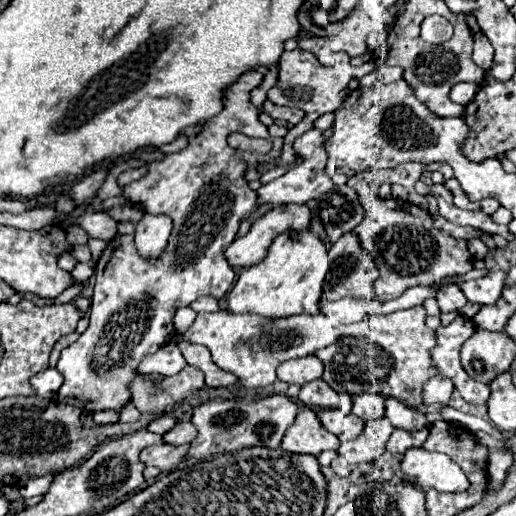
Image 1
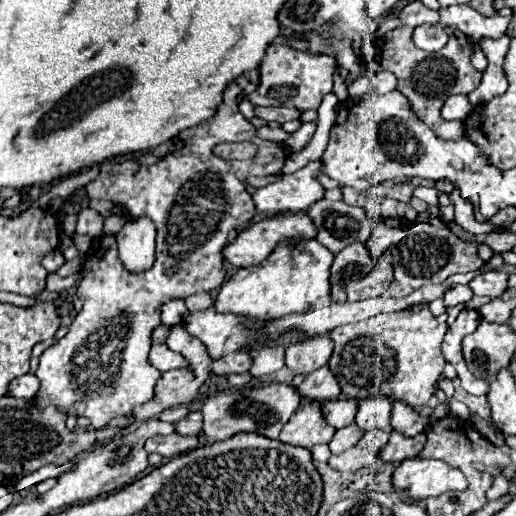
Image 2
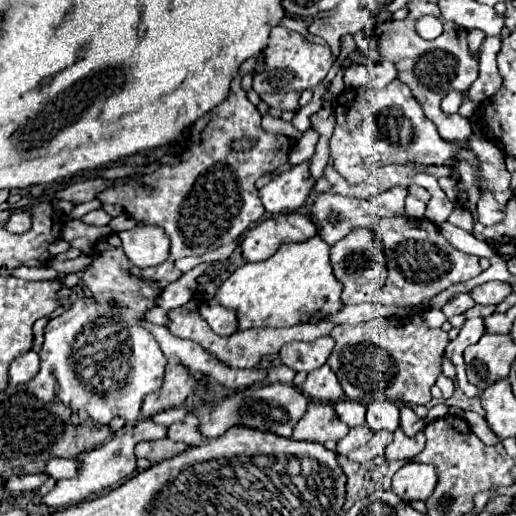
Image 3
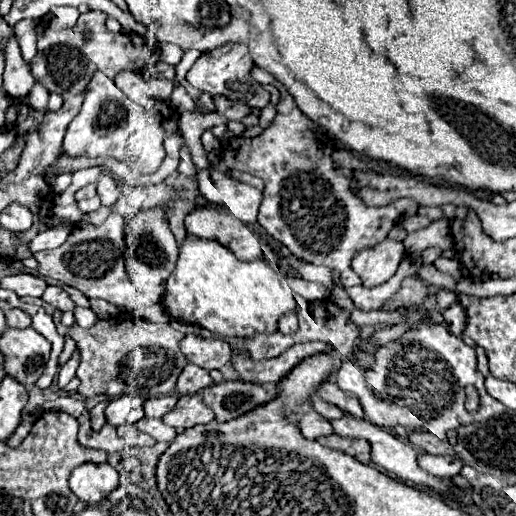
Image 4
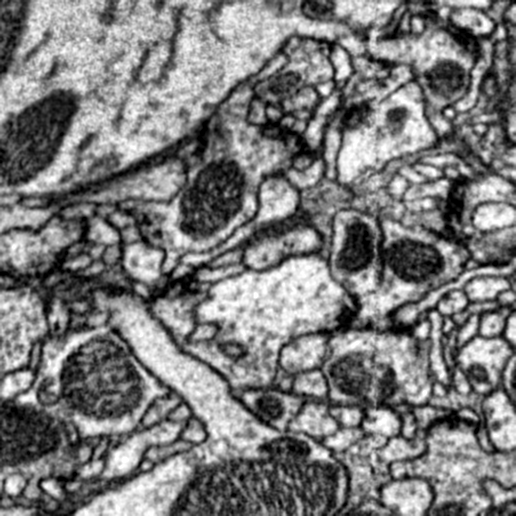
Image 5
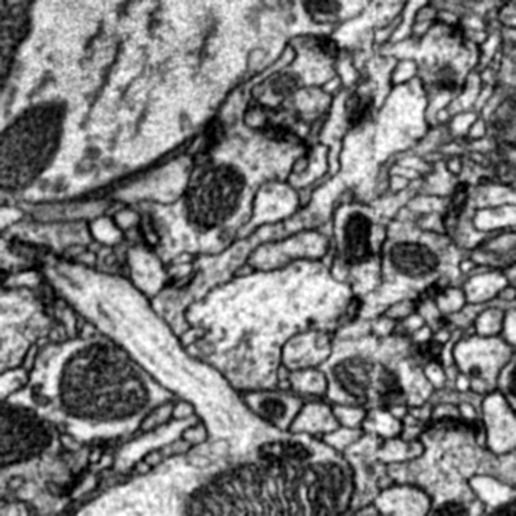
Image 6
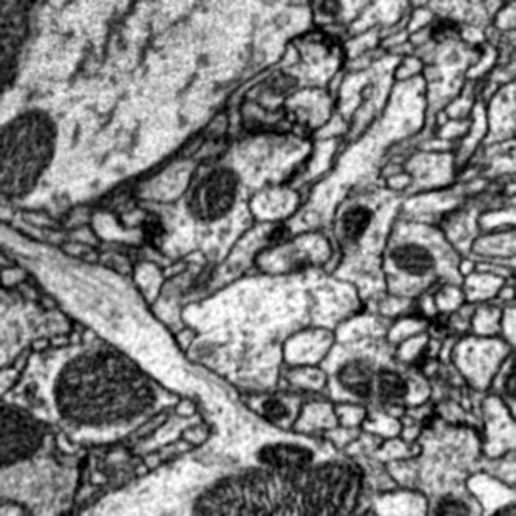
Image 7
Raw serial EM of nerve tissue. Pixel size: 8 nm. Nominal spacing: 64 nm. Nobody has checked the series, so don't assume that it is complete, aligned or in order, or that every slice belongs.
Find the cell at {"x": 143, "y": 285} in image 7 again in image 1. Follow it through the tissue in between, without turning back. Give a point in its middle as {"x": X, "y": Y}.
{"x": 152, "y": 238}

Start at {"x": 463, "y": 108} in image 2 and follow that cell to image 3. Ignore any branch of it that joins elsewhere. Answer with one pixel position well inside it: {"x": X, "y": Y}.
{"x": 451, "y": 104}

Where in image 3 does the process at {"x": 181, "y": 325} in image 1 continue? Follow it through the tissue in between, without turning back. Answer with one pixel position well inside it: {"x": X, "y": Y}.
{"x": 185, "y": 289}

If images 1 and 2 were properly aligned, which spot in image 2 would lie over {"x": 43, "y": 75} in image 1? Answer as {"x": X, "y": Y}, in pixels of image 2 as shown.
{"x": 42, "y": 70}

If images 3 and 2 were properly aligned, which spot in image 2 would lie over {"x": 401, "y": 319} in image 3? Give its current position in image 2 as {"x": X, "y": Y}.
{"x": 403, "y": 312}

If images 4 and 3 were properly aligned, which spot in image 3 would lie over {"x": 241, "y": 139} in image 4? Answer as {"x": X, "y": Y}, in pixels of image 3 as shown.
{"x": 278, "y": 134}

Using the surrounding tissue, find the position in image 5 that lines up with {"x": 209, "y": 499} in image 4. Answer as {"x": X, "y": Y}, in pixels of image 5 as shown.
{"x": 287, "y": 511}

